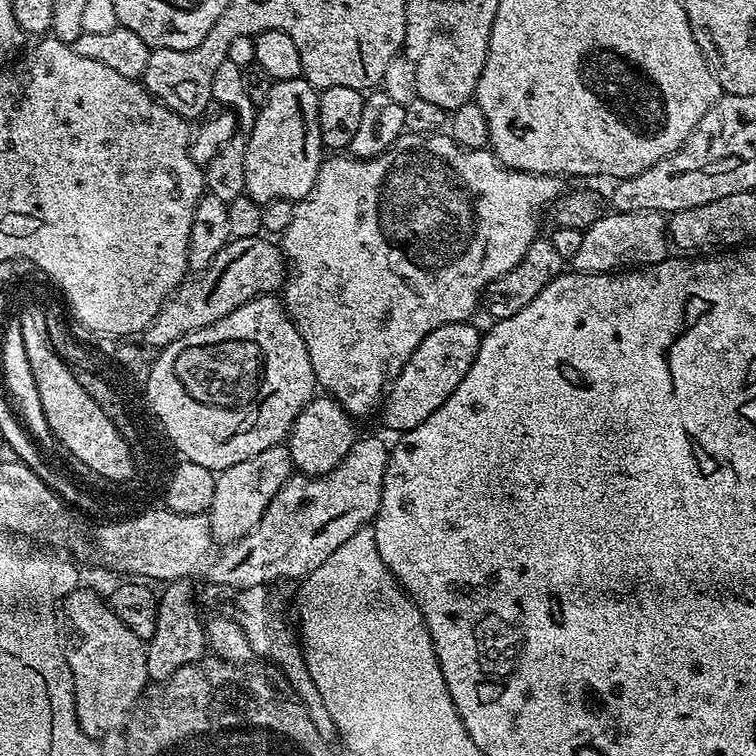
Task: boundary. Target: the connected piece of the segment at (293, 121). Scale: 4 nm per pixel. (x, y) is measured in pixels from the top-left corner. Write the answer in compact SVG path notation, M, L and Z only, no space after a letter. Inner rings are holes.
M278 80L275 81L266 98L266 102L259 105L254 126L247 133L245 146L245 188L257 204L263 206L271 200L298 201L316 184L318 170L326 156L326 149L320 131L318 130L318 102L320 97L317 89L307 80Z

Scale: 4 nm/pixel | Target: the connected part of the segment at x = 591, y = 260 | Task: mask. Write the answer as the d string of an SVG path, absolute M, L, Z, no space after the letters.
M609 211L583 229L582 247L570 264L578 272L610 272L647 266L669 259L668 221L658 212Z

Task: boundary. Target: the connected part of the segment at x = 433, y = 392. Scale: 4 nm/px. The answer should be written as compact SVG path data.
M466 322L438 326L438 330L426 334L418 350L410 354L410 362L402 366L387 389L387 393L392 396L392 404L413 404L415 408L424 408L428 404L442 406L442 402L446 402L446 398L458 390L458 382L466 378L466 370L470 370L478 354L481 339L482 333Z

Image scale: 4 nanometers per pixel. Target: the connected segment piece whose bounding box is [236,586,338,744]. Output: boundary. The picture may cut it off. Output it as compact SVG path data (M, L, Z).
M265 586L253 591L249 595L251 596L250 612L244 612L240 616L237 615L236 621L242 626L247 640L250 641L257 655L274 664L284 674L292 691L305 706L308 716L310 716L318 733L327 742L335 743L338 737L333 718L330 717L330 712L327 710L325 702L318 691L318 686L314 685L314 680L310 677L309 668L305 664L303 649L300 647L297 633L293 625L291 628L286 620L285 610L287 604L289 607L290 600L287 600L282 593L276 592L276 590Z

